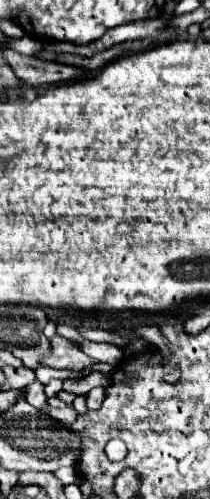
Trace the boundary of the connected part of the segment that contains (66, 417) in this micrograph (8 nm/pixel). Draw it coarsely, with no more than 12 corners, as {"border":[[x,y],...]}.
{"border":[[46,406],[44,412],[50,414],[62,426],[78,416],[72,406],[52,408]]}

